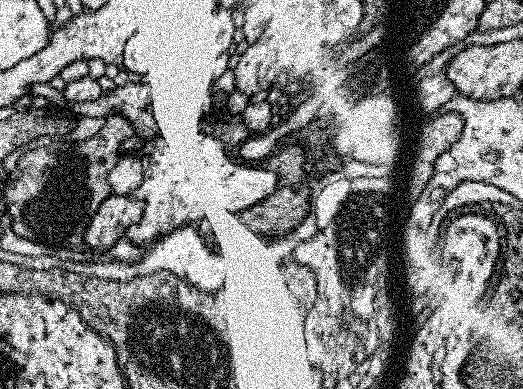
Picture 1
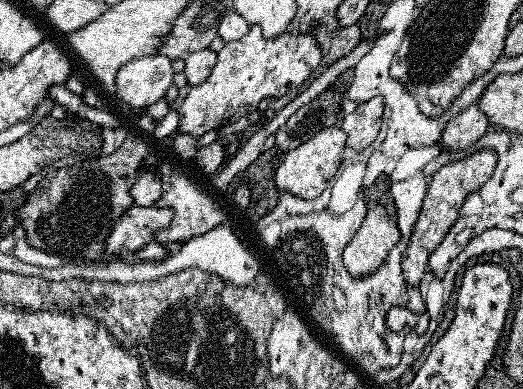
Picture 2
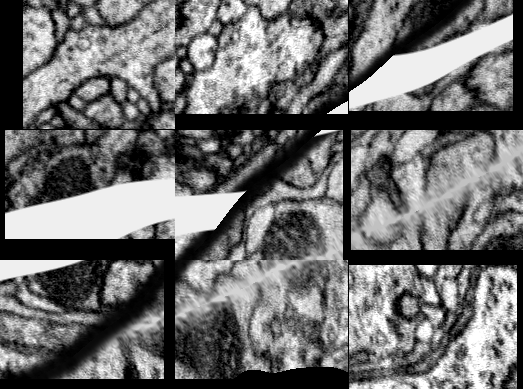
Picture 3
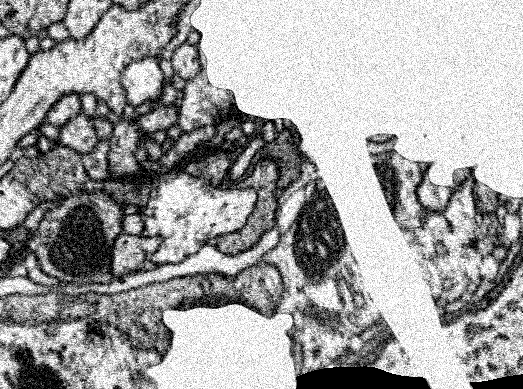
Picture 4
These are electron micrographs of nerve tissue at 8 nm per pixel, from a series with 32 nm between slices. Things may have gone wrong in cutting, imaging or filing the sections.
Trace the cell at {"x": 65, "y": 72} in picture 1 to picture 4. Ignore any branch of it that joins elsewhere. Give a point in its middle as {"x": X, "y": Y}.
{"x": 68, "y": 107}

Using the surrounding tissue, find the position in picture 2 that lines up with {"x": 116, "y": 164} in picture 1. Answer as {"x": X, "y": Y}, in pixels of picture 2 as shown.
{"x": 138, "y": 179}

